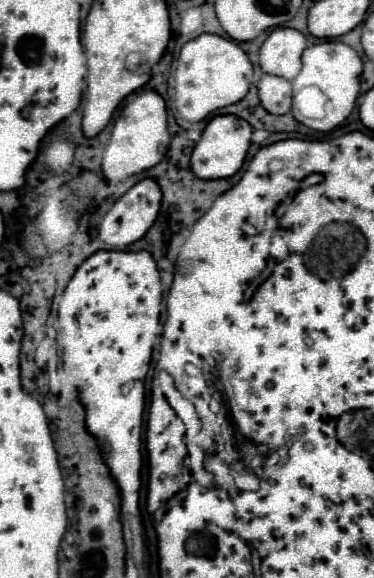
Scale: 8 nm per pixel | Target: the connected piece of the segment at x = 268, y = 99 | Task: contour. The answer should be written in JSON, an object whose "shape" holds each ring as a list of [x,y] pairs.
{"shape":[[[262,75],[262,79],[258,81],[258,97],[268,113],[284,115],[292,105],[292,85],[282,77]]]}

